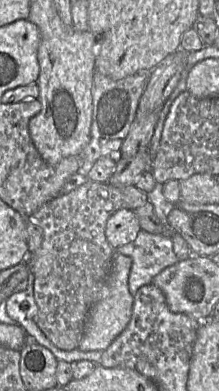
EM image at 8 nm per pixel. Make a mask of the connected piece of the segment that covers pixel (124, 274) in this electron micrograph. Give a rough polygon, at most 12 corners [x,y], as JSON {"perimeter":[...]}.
{"perimeter":[[115,252],[107,295],[90,310],[80,351],[104,351],[133,311],[132,259]]}

